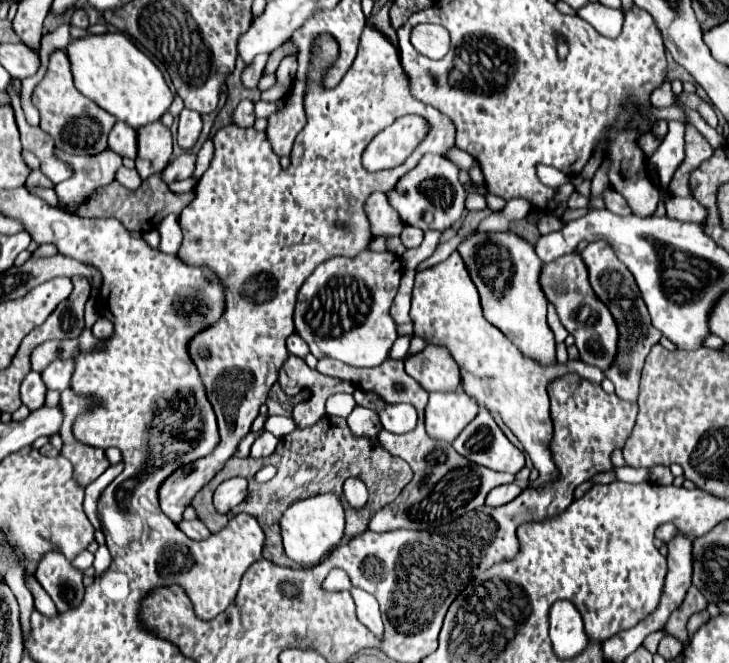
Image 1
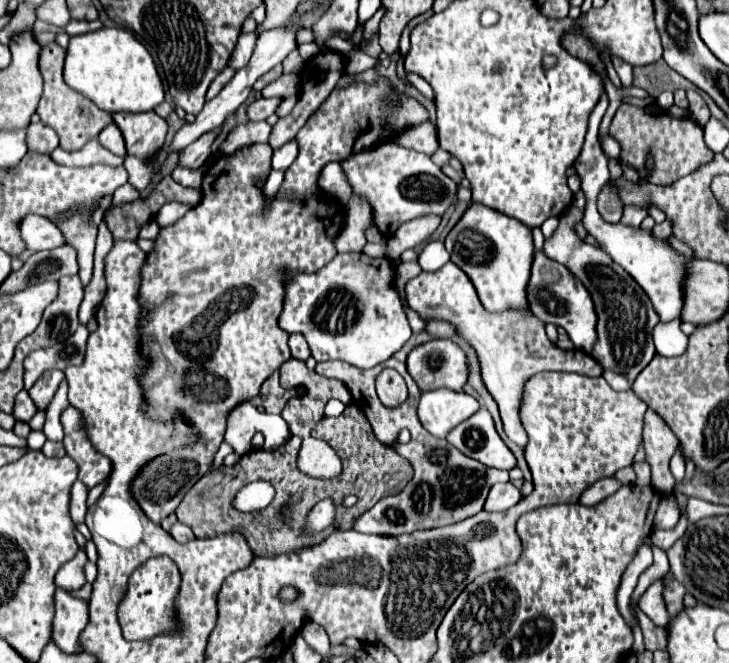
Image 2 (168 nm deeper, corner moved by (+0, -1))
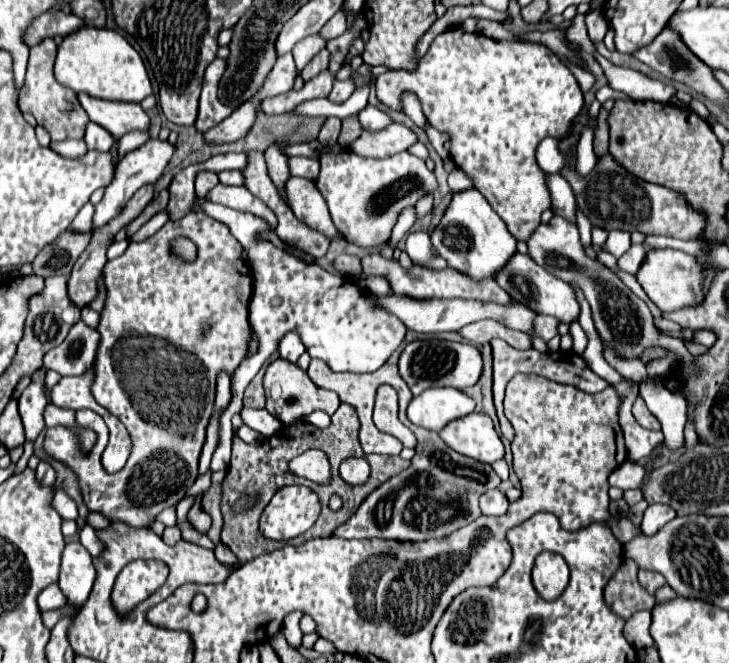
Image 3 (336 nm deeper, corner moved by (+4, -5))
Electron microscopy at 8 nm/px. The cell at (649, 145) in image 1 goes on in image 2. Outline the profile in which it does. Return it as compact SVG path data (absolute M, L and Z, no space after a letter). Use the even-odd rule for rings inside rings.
M600 136L600 144L602 144L602 150L608 158L616 158L616 152L620 150L620 146L612 136Z

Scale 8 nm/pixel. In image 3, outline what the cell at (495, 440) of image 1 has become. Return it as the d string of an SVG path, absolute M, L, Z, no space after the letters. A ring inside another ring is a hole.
M472 412L450 422L440 432L440 438L458 454L484 464L494 464L504 458L504 444L498 438L490 416L484 412Z

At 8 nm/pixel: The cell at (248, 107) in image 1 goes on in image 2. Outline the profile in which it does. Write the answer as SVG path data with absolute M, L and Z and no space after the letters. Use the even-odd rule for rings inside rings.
M258 98L248 106L248 118L250 120L266 120L270 114L276 112L282 98Z

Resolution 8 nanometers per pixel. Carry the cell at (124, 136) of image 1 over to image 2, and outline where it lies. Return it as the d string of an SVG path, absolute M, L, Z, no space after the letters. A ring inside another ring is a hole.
M108 124L108 128L104 128L104 130L100 132L98 140L100 140L100 144L102 144L106 150L110 150L110 152L114 152L114 154L126 154L124 138L122 138L122 134L120 134L120 130L118 130L116 124Z

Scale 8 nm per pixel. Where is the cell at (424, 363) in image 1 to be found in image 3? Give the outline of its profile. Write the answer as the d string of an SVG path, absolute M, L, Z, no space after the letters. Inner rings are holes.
M424 340L424 342L410 342L400 354L400 374L410 386L412 394L420 394L432 386L452 386L458 390L470 388L478 382L482 372L482 358L480 352L466 344L466 342L446 342L446 340Z

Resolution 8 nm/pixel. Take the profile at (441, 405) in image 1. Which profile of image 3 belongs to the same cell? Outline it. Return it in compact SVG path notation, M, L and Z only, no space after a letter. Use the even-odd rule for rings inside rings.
M428 388L424 390L420 396L414 396L410 406L408 406L408 420L420 428L426 428L426 430L434 430L434 432L440 432L446 424L450 424L452 420L456 418L462 418L462 416L468 416L472 414L476 408L476 402L466 396L464 392L456 390L456 388Z

